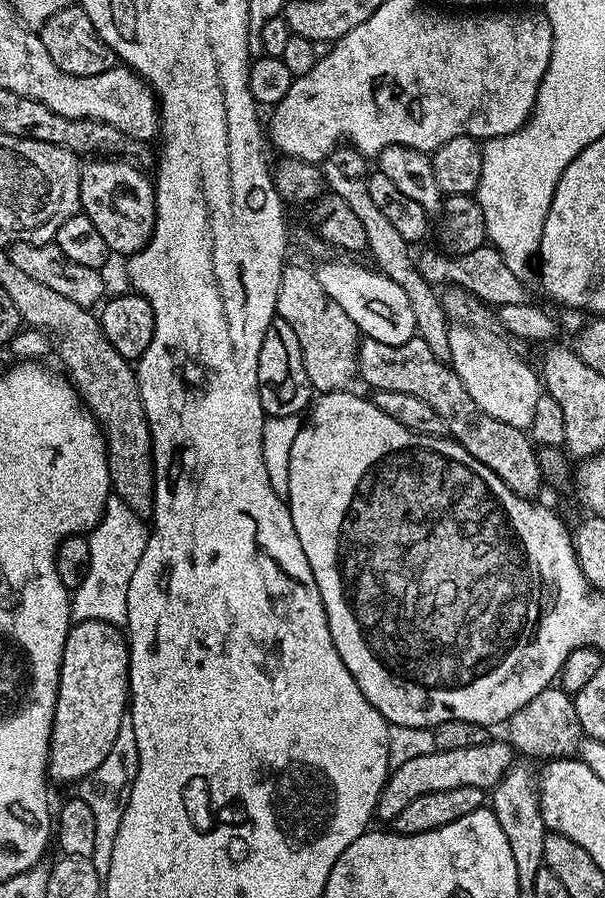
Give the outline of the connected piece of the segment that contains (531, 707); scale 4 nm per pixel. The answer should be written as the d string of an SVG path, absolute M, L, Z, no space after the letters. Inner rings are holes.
M550 686L542 694L534 694L522 710L518 710L506 722L506 739L517 753L524 756L544 756L543 758L572 758L579 753L582 733L576 701L559 686Z

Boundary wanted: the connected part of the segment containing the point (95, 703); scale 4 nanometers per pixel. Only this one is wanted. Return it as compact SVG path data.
M82 620L73 623L68 630L66 646L62 652L60 682L54 722L52 723L52 742L48 747L48 774L53 781L68 784L83 780L90 770L95 770L106 758L114 738L118 738L118 726L129 711L128 695L128 642L125 633L117 625Z

